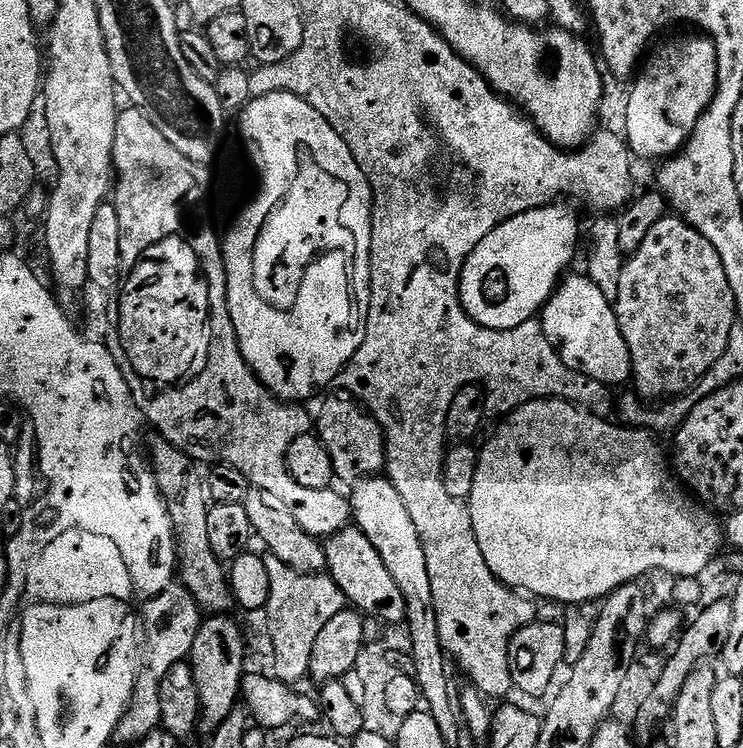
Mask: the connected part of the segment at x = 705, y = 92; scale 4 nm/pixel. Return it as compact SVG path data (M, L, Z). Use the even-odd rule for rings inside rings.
M695 34L676 38L647 57L626 104L626 134L635 157L664 160L677 154L696 129L698 118L716 92L717 50L712 40Z

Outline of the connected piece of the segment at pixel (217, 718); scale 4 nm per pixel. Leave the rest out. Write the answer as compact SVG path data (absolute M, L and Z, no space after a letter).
M212 614L201 623L194 638L190 663L194 682L198 686L200 714L203 727L214 730L232 713L241 699L240 681L246 675L244 668L244 636L228 614Z

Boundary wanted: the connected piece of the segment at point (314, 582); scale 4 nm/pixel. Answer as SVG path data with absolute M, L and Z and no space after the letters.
M268 554L263 557L270 578L268 614L268 632L272 635L272 652L276 655L274 675L285 684L295 685L295 680L308 676L310 654L314 650L314 638L322 631L322 626L334 618L334 614L345 611L346 601L342 590L327 574L303 576L298 570L278 562Z

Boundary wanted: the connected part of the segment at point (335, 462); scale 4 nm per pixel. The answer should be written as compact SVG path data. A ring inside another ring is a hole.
M340 396L330 397L321 406L314 432L330 454L332 471L337 481L367 480L385 471L384 431L380 429L380 423L372 417L371 412L361 407L357 401Z

